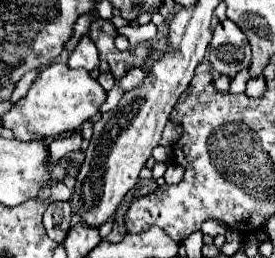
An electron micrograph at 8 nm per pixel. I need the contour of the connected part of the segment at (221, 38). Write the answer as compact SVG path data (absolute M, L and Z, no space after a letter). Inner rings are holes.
M223 20L215 26L209 46L209 62L213 70L231 78L251 62L249 42L235 22Z

